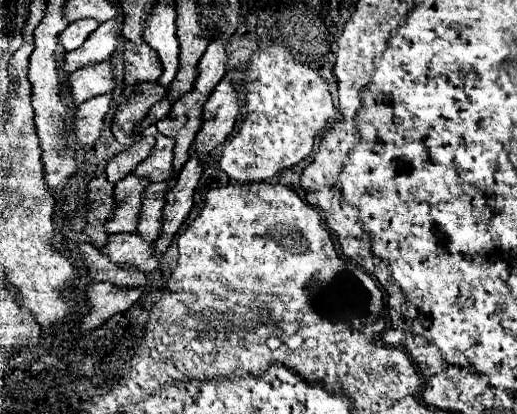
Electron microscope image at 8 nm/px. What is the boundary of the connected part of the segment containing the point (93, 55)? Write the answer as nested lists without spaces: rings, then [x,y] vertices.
[[[117,18],[103,22],[99,30],[95,30],[83,46],[65,54],[63,70],[75,72],[77,68],[83,68],[91,62],[101,62],[111,58],[119,42],[119,32],[121,32],[121,22]]]

